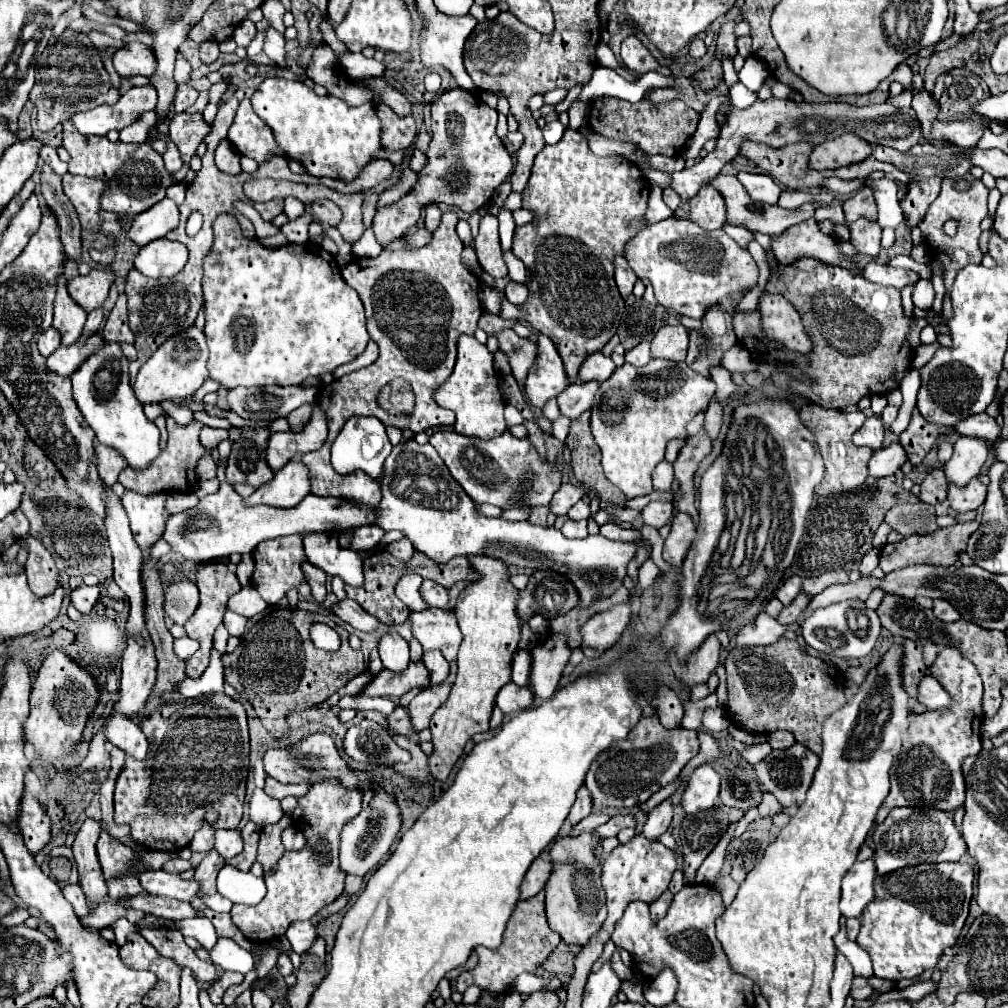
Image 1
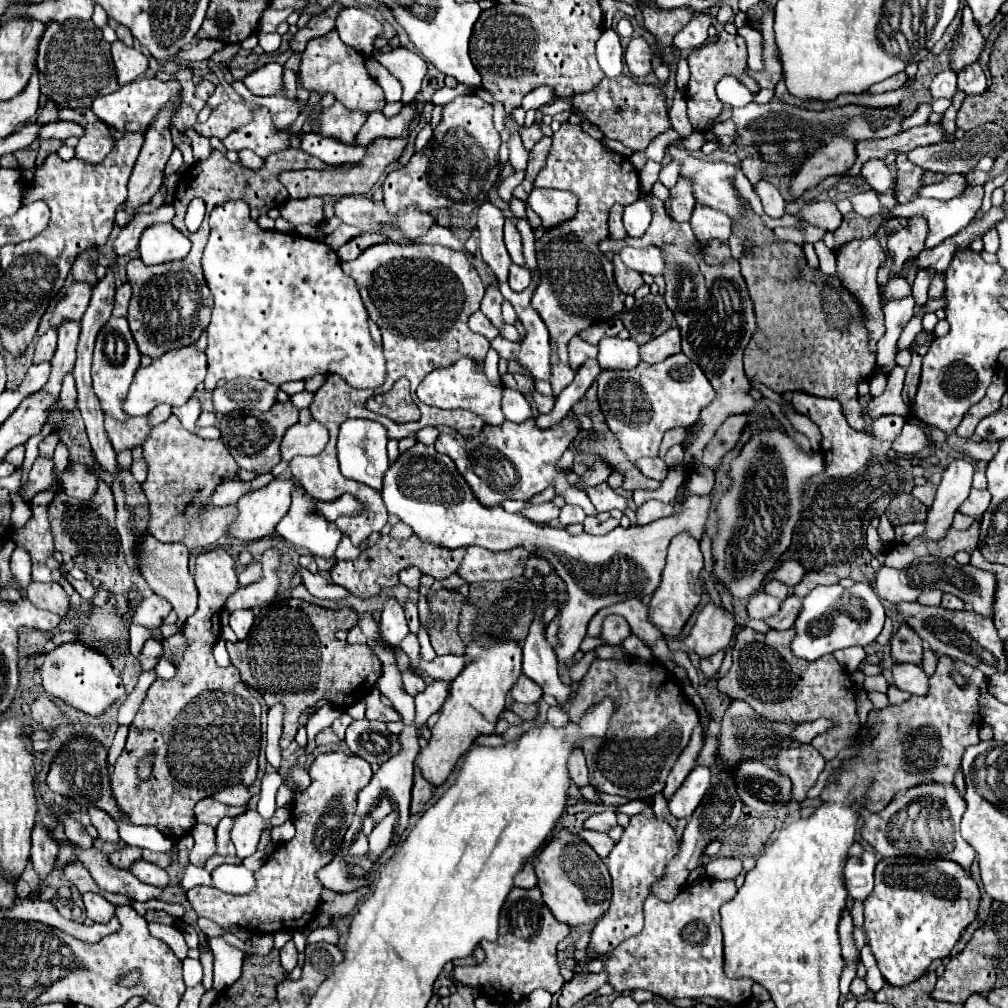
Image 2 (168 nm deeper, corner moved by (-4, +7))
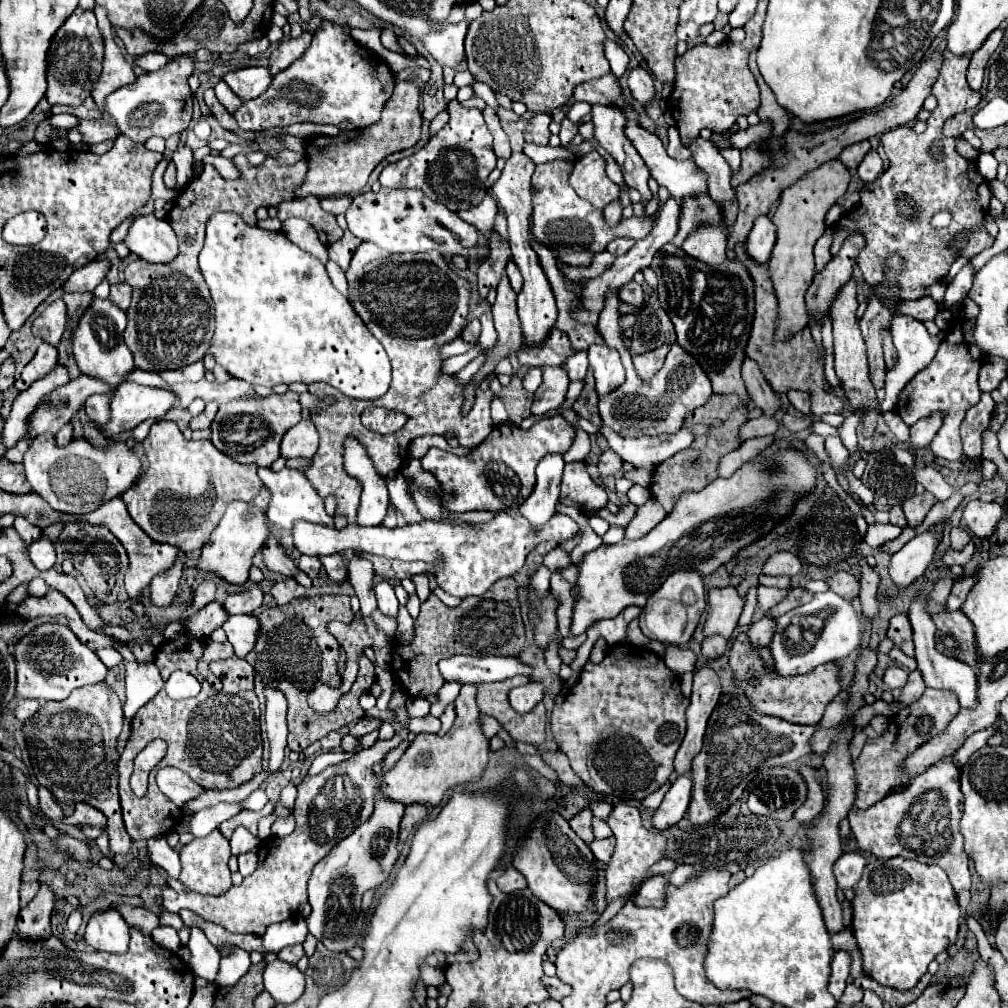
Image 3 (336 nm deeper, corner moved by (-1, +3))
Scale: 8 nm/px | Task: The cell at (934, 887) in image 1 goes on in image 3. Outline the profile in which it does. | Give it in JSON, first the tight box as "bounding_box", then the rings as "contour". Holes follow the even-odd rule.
{"bounding_box":[853,858,961,990],"contour":[[[875,858],[875,860],[871,860],[871,862],[865,866],[863,878],[859,880],[859,886],[855,888],[855,898],[853,898],[853,934],[855,934],[855,938],[857,938],[857,944],[859,944],[861,952],[863,952],[863,970],[865,970],[865,974],[871,976],[873,980],[877,980],[879,984],[889,986],[889,988],[895,988],[895,990],[911,990],[911,988],[919,982],[919,978],[927,972],[929,962],[933,962],[937,954],[945,952],[951,944],[955,944],[957,932],[959,932],[959,924],[961,924],[961,910],[959,910],[959,904],[957,904],[957,894],[955,894],[955,890],[953,890],[953,886],[951,886],[947,874],[945,874],[939,866],[935,866],[935,864],[921,864],[921,862],[917,862],[917,860],[907,860],[907,858],[889,858],[889,862],[885,862],[885,866],[883,866],[883,862],[881,862],[879,858]],[[897,872],[903,872],[903,874],[901,874],[903,878],[901,878]],[[893,876],[895,876],[895,878],[899,876],[899,882],[897,882],[897,884],[895,884],[895,882],[889,884],[889,878],[893,878]],[[891,886],[893,886],[893,888],[891,888]]]}

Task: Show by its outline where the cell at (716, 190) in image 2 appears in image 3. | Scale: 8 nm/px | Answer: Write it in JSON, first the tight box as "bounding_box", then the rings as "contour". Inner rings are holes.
{"bounding_box":[625,122,707,198],"contour":[[[627,122],[625,136],[637,148],[639,156],[645,160],[651,176],[659,182],[659,186],[665,186],[671,196],[675,196],[675,198],[697,198],[697,196],[705,196],[707,194],[707,174],[695,162],[691,162],[691,158],[689,160],[675,160],[675,158],[671,158],[667,154],[667,150],[665,150],[663,142],[655,134],[647,132],[645,128],[641,128],[635,122]]]}

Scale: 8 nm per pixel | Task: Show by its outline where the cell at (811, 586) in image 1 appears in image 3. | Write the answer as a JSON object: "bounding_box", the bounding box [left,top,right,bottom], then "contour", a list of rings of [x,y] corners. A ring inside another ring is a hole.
{"bounding_box":[769,586,813,618],"contour":[[[803,586],[791,588],[791,590],[789,590],[789,594],[787,594],[787,596],[777,604],[777,606],[773,606],[769,614],[771,614],[773,618],[779,618],[781,614],[785,614],[785,612],[789,612],[789,610],[793,610],[793,608],[797,608],[797,606],[805,604],[805,602],[809,602],[811,598],[813,598],[813,592],[805,590]]]}

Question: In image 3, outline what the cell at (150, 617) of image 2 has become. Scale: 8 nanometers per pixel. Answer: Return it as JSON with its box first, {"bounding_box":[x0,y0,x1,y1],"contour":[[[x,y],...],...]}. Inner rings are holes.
{"bounding_box":[151,562,183,608],"contour":[[[179,562],[179,566],[175,566],[175,570],[169,570],[167,574],[159,574],[159,578],[153,578],[153,582],[151,582],[151,602],[153,602],[153,606],[167,608],[167,606],[173,604],[173,600],[177,596],[181,570],[183,570],[183,564]]]}

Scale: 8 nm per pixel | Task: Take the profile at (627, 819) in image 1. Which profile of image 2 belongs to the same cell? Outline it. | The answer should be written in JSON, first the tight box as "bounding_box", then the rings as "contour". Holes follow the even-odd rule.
{"bounding_box":[584,810,616,832],"contour":[[[606,810],[606,812],[592,814],[584,822],[584,828],[586,830],[596,830],[596,832],[608,832],[612,826],[616,826],[616,814],[614,814],[614,810]]]}

